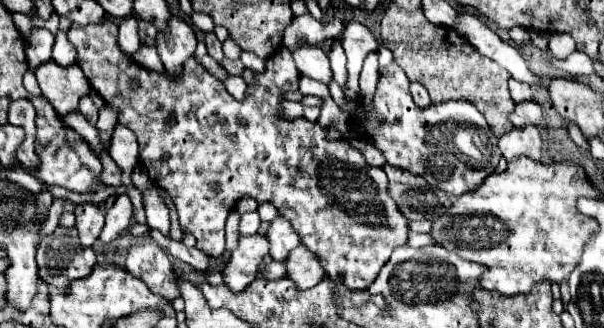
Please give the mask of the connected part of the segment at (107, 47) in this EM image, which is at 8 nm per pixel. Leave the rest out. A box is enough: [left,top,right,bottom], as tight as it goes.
[68,21,408,291]

